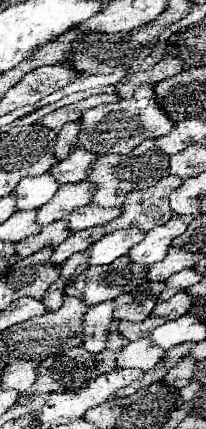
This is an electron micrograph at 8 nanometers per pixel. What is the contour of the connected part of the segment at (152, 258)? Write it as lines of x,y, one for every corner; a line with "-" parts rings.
172,216
164,226
152,228
146,232
146,238
136,244
128,256
138,264
154,264
158,260
166,258
168,248
172,246
172,240
180,234
184,234
188,228
188,220
182,216

